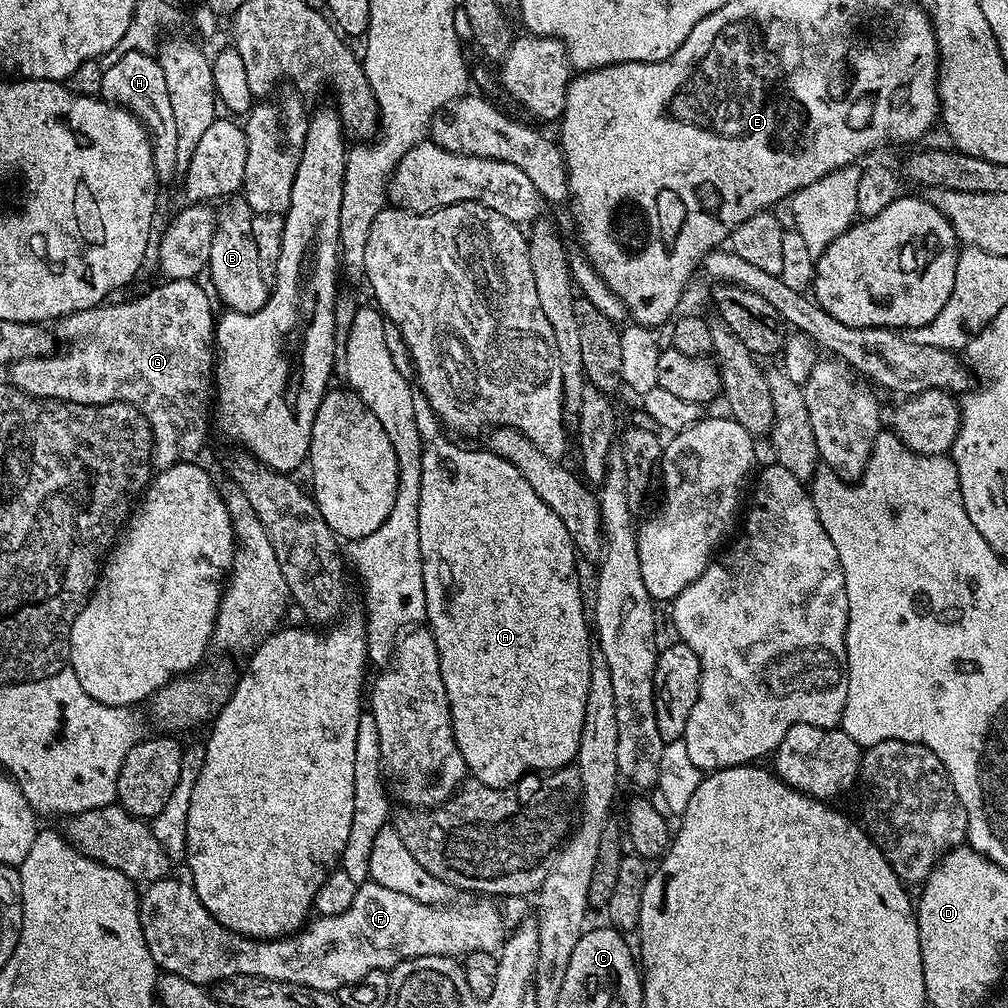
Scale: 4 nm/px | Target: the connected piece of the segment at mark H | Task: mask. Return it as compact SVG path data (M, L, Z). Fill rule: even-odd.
M131 51L123 55L110 69L104 70L100 96L113 104L119 104L121 108L127 108L140 119L150 138L150 150L154 154L154 170L157 181L177 179L178 125L174 122L174 110L170 107L170 89L166 86L166 74L162 74L159 59L155 55L138 51Z

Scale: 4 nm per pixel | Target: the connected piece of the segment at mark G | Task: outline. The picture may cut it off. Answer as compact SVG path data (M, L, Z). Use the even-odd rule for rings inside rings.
M165 279L164 284L149 290L145 296L140 296L137 300L128 300L125 304L112 304L105 302L98 308L72 312L63 317L64 332L68 336L88 336L85 340L80 340L76 348L69 352L53 351L51 356L39 356L38 358L26 358L18 360L11 365L12 377L10 383L19 392L25 392L28 396L43 396L45 398L103 398L105 401L121 400L123 404L133 404L146 418L146 422L152 431L152 459L151 463L157 469L169 468L175 464L187 464L197 459L196 455L204 448L204 439L208 436L208 412L204 409L204 403L210 400L210 365L214 360L214 337L216 335L216 320L212 316L212 300L209 289L203 288L196 280L169 280Z

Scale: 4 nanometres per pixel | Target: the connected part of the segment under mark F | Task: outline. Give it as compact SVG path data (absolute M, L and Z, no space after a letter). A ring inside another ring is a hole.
M165 878L156 880L153 884L147 885L143 889L140 896L140 921L142 922L142 934L146 938L145 949L152 956L153 965L157 969L164 972L173 972L182 978L186 978L190 982L201 986L215 986L222 980L229 980L235 976L257 976L258 978L274 978L282 982L294 982L295 984L305 984L314 990L326 990L327 992L339 993L341 988L347 984L353 984L362 979L366 974L370 974L370 970L391 970L404 960L413 960L414 958L422 958L423 956L450 956L453 958L463 958L472 952L491 952L495 953L497 949L503 945L506 939L506 921L499 911L491 912L488 908L483 908L480 904L464 904L461 908L452 908L451 903L447 904L423 904L422 902L414 902L414 898L406 898L406 894L398 894L398 890L386 890L386 886L378 886L374 883L361 884L354 894L354 902L350 902L350 906L346 906L346 910L342 910L342 914L337 916L321 916L317 915L311 922L305 923L299 932L292 933L291 936L282 936L279 940L253 940L250 936L240 936L236 932L231 932L226 926L222 926L222 922L218 922L210 914L210 910L206 910L206 906L202 906L202 902L198 898L198 894L192 889L191 883L187 879L172 880L173 878Z

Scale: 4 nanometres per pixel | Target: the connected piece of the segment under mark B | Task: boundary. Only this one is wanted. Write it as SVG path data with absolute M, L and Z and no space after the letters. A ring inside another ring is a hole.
M236 194L225 199L221 208L215 209L216 225L214 226L214 242L210 242L210 262L206 269L212 275L211 287L216 287L215 295L225 309L254 314L264 308L268 301L270 286L262 278L262 269L258 267L258 249L254 246L254 234L250 230L250 222L254 215L251 206L244 201L243 195Z

